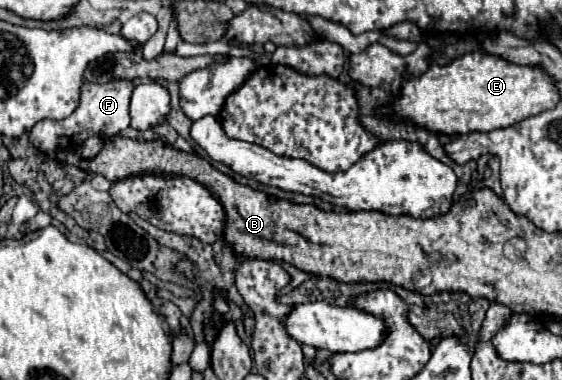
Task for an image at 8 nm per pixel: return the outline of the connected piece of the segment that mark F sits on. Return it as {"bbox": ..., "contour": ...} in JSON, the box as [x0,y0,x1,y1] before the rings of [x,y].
{"bbox":[29,80,133,154],"contour":[[[111,80],[107,84],[91,84],[85,82],[81,86],[81,102],[75,112],[63,120],[41,120],[29,132],[29,142],[47,154],[53,154],[59,148],[75,148],[81,146],[89,136],[103,132],[103,136],[115,136],[125,130],[131,122],[129,118],[129,98],[133,94],[133,84],[129,80]]]}

